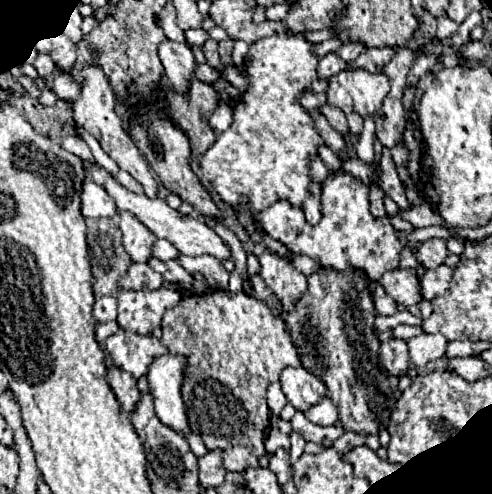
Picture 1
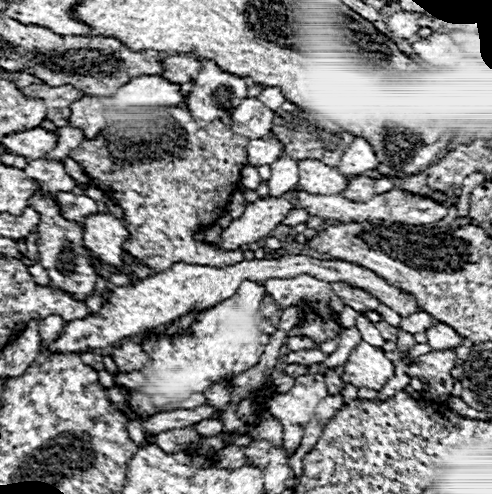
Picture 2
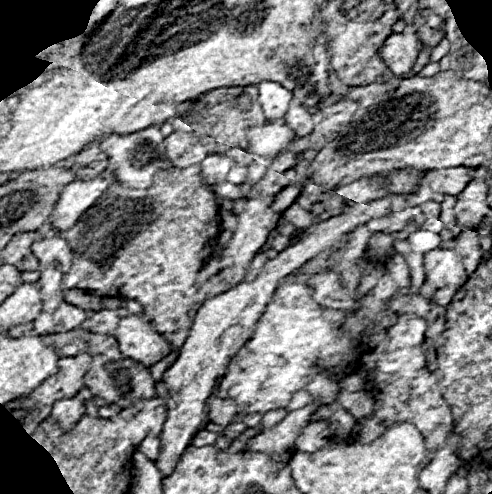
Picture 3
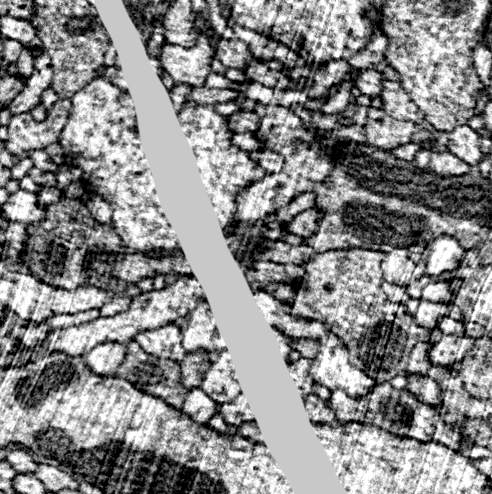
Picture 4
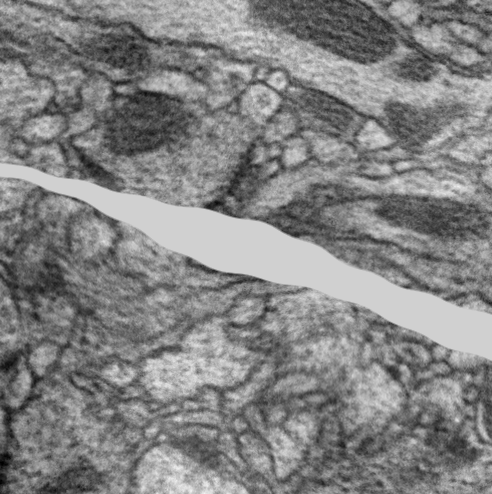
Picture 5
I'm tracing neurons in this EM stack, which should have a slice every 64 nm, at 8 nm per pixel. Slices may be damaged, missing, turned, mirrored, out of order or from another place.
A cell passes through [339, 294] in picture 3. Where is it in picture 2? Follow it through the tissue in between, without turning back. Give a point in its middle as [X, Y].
[268, 317]

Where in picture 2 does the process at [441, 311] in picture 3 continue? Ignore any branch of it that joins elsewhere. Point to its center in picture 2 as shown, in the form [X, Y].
[331, 405]

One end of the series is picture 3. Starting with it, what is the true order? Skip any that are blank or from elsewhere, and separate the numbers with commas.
3, 2, 5, 1, 4

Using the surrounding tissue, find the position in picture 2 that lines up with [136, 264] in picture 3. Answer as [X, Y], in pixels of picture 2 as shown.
[143, 184]

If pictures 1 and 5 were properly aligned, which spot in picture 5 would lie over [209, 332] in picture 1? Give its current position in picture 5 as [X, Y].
[201, 155]

